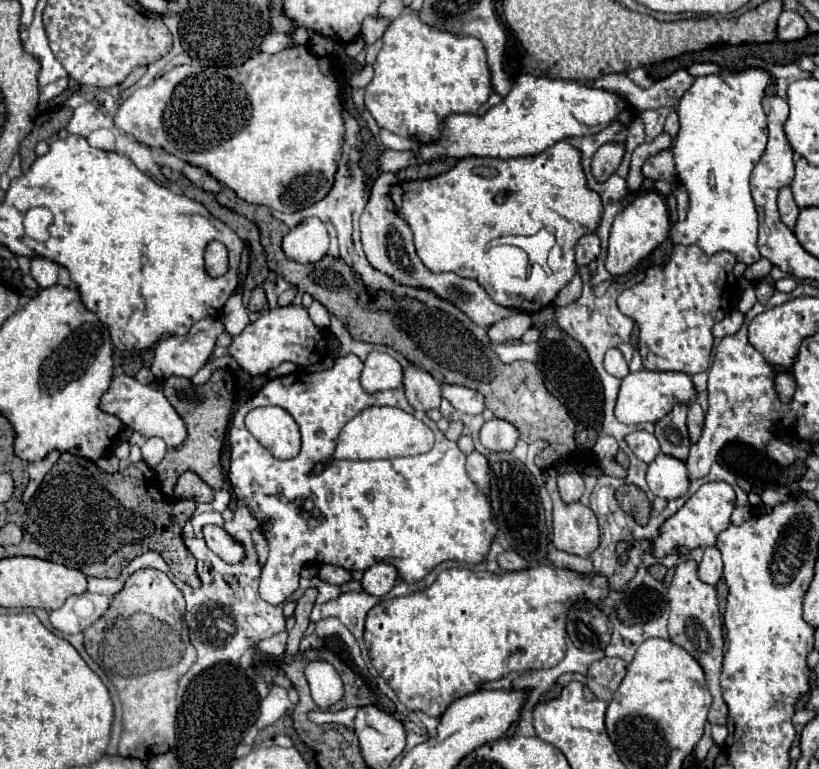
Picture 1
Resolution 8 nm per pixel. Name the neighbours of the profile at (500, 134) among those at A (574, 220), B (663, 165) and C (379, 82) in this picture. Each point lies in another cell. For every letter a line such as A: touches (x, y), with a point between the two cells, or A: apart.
A: touches (514, 157)
B: apart
C: touches (444, 123)

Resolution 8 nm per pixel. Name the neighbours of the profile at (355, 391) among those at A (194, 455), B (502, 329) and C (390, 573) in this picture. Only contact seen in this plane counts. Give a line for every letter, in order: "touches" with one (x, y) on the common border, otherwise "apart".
A: touches (228, 426)
B: apart
C: touches (384, 561)

